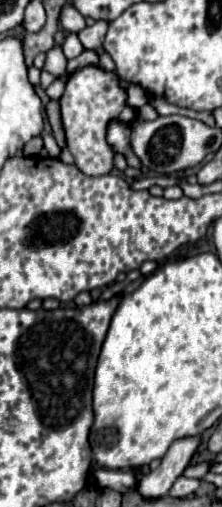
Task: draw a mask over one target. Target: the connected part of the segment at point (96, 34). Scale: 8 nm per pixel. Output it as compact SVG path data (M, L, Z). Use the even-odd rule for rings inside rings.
M104 20L96 22L94 26L84 28L84 30L78 34L82 46L84 46L86 50L94 50L98 56L102 56L102 54L104 54L102 42L104 42L104 36L106 36L106 28L108 28L108 22L104 22Z

